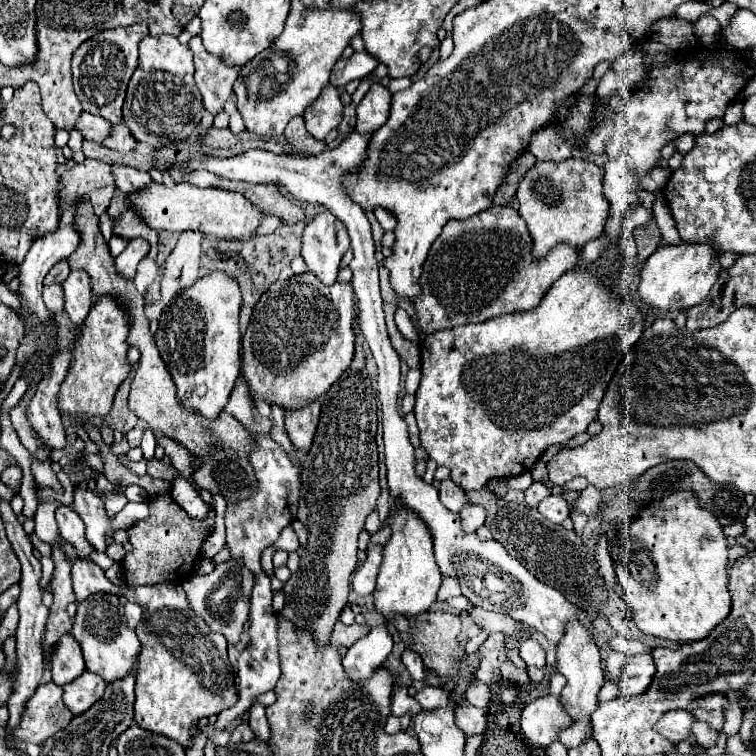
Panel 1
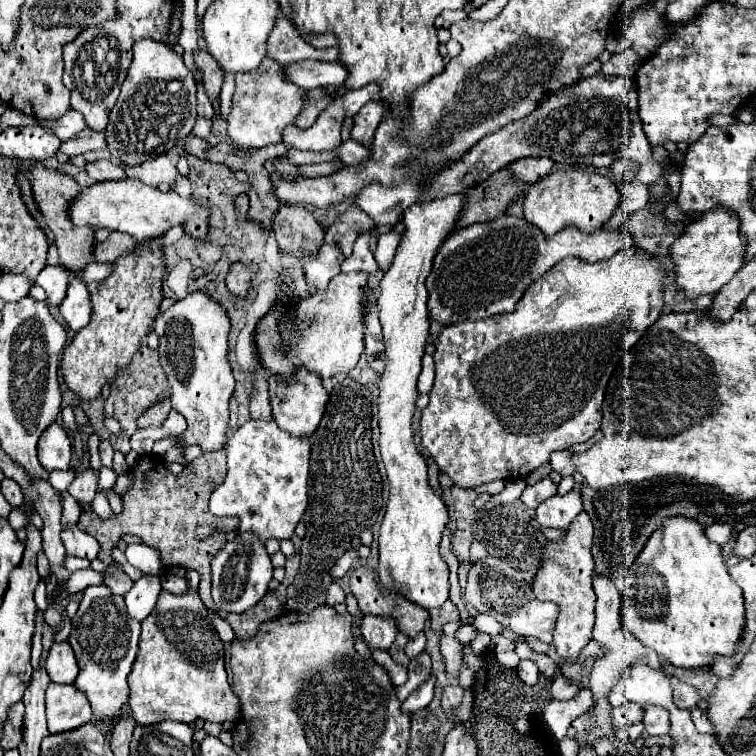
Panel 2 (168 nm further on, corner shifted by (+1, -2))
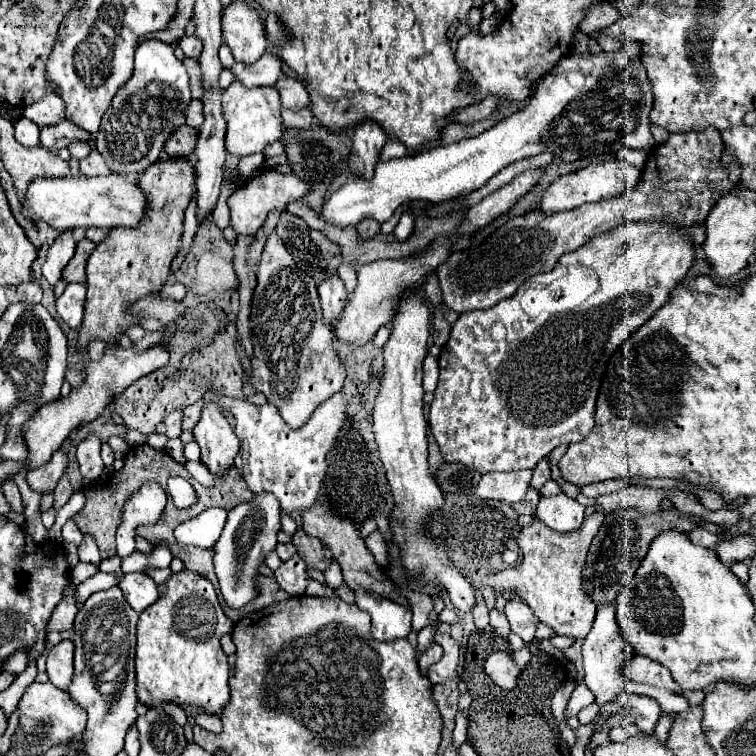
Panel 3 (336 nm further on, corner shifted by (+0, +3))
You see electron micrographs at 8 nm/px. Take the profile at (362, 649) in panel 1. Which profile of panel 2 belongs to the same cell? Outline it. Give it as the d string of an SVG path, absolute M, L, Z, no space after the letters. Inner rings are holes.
M364 615L360 629L362 629L362 635L366 639L366 645L370 645L374 649L388 649L398 635L396 621L390 617Z

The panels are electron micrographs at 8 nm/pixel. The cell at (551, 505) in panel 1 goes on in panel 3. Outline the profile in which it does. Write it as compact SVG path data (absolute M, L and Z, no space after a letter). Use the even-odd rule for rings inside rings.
M557 494L551 498L541 496L535 512L535 516L555 532L577 530L583 522L583 514L585 514L585 508L575 498L569 498L565 494Z

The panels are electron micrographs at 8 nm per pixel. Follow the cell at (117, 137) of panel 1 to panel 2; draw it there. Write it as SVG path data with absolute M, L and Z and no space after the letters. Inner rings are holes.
M84 129L82 133L78 133L78 137L72 137L70 141L64 141L60 145L60 151L66 153L68 157L84 155L88 151L102 151L102 149L106 149L106 139L102 137L102 133L92 129Z

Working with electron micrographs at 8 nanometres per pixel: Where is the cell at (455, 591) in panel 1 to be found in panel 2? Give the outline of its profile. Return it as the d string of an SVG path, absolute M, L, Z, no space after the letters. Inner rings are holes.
M521 479L518 481L508 481L504 490L498 495L492 496L490 501L485 503L483 507L495 507L497 505L512 503L519 499L527 483Z

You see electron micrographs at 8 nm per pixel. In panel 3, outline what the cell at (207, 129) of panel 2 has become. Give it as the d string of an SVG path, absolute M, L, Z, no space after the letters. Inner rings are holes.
M191 100L185 116L187 116L187 124L199 128L203 124L203 104L201 104L201 100Z

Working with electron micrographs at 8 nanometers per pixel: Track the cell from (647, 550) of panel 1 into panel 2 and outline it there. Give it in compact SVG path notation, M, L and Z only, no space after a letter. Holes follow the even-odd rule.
M668 517L650 535L646 549L638 555L630 569L630 579L626 579L624 587L620 587L620 595L624 629L674 667L690 671L706 669L714 663L716 655L734 655L738 643L742 641L746 625L742 589L730 579L720 545L708 541L702 525L688 521L686 517Z

